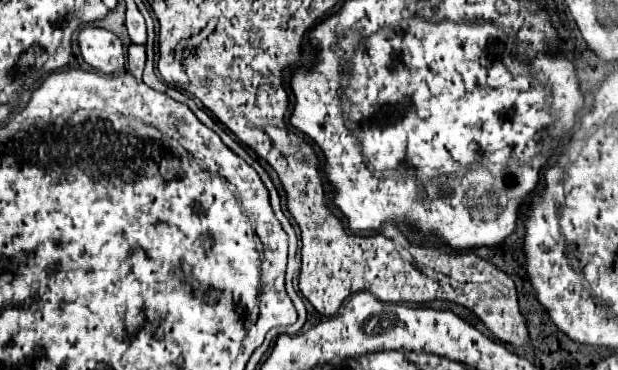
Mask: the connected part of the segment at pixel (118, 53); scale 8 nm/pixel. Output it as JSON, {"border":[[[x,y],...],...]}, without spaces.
{"border":[[[85,26],[79,32],[79,50],[83,60],[99,72],[113,74],[125,66],[121,40],[105,28]]]}

